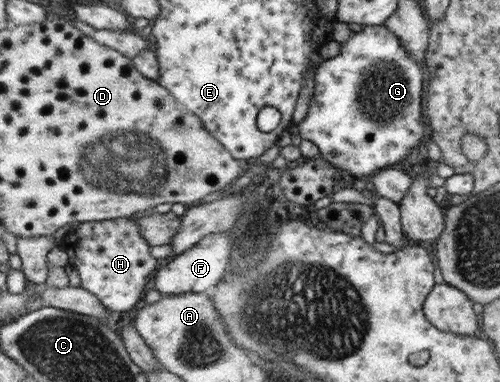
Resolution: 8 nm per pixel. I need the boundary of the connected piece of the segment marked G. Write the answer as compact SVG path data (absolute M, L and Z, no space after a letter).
M382 24L362 25L359 32L351 33L346 41L341 43L338 55L314 66L314 73L315 86L313 96L309 102L308 112L301 122L297 124L299 136L313 142L319 148L322 157L342 170L347 171L351 176L367 179L369 176L375 175L377 170L385 168L385 166L397 165L397 162L401 162L401 160L405 162L405 156L409 156L412 153L411 148L419 146L425 140L425 128L423 128L423 122L421 122L421 82L423 82L421 67L406 51L399 39Z

